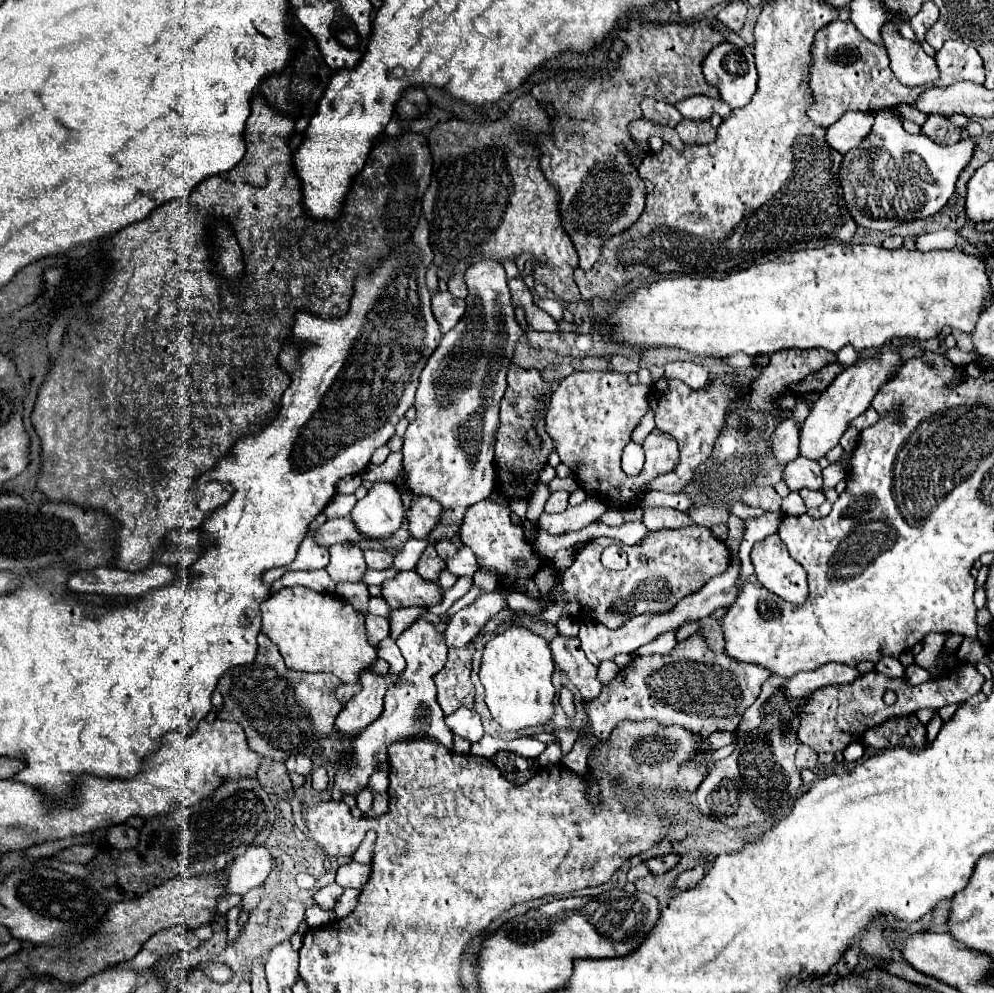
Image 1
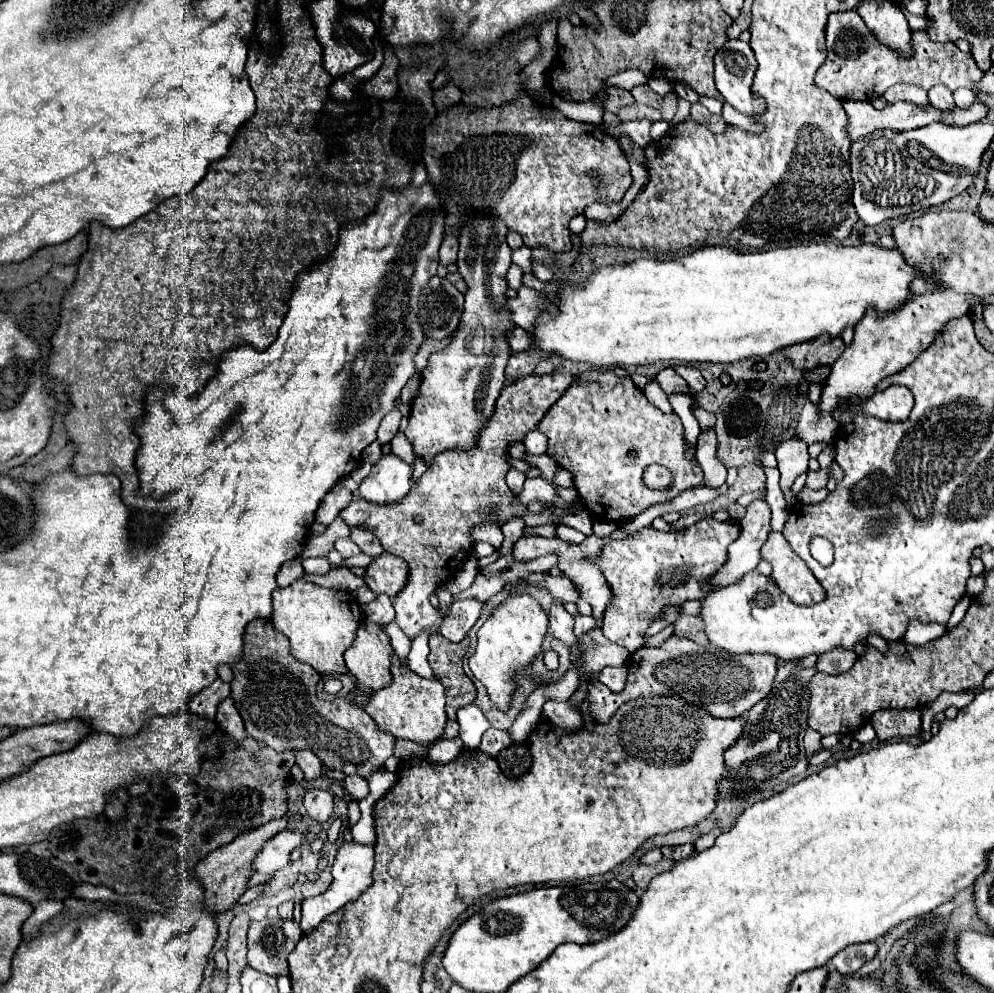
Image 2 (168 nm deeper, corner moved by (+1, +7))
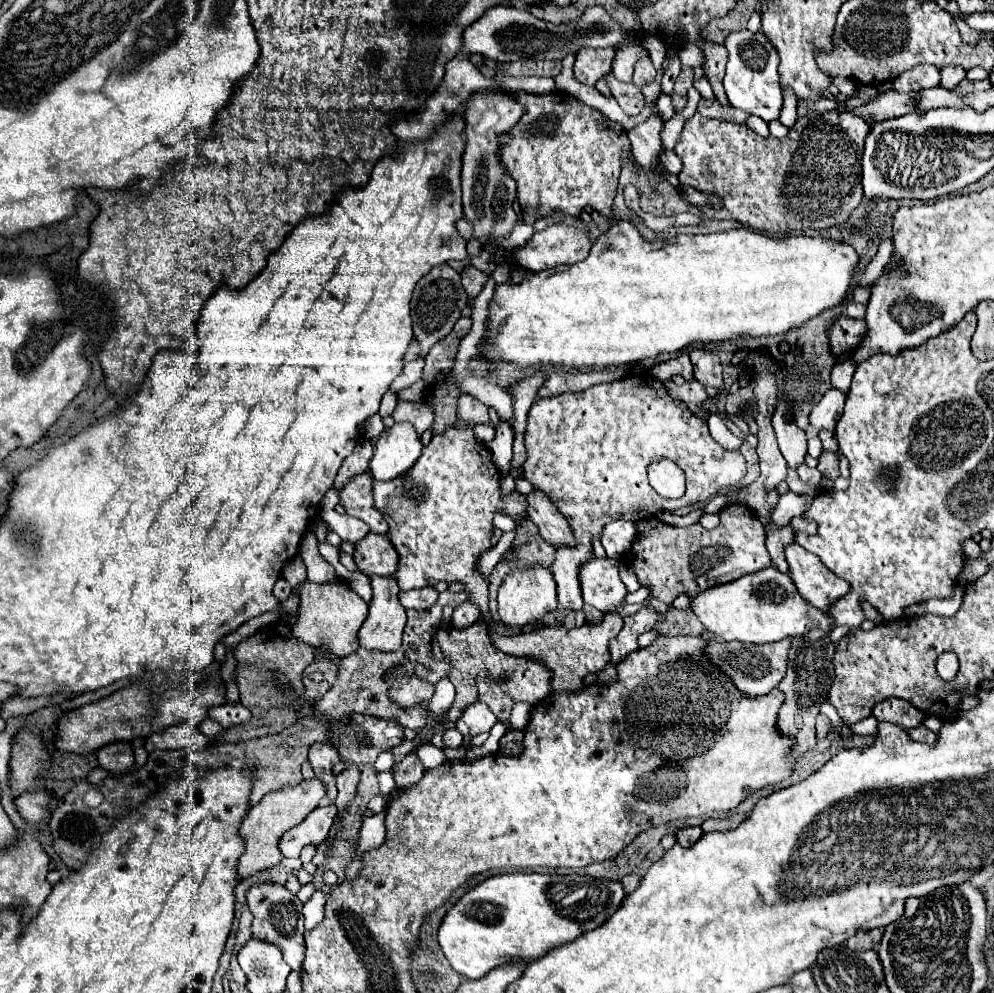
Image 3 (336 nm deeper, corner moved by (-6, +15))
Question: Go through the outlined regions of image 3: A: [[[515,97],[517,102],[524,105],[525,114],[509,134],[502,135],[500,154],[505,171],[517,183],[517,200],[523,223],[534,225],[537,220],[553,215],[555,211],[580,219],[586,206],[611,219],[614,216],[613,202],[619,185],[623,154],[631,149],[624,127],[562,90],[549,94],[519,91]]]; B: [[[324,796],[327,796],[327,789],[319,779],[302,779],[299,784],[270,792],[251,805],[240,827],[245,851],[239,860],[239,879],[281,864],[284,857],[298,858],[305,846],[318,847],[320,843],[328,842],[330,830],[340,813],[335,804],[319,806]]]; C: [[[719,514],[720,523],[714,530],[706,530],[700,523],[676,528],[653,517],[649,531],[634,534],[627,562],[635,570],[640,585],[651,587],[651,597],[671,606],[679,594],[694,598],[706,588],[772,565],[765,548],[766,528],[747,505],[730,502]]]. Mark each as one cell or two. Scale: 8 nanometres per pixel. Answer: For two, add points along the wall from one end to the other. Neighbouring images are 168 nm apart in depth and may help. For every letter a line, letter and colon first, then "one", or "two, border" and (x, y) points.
A: one
B: two, border (318, 806), (279, 839), (278, 848), (284, 856)
C: one

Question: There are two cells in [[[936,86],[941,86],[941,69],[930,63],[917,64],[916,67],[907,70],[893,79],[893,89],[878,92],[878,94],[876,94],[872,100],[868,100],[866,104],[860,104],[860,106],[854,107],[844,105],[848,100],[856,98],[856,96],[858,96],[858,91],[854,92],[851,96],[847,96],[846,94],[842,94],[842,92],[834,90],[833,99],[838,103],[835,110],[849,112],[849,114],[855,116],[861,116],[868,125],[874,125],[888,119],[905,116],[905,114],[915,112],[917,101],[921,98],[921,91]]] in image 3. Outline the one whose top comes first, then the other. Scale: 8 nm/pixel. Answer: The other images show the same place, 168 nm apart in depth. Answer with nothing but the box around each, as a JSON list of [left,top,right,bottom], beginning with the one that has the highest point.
[[893,64,941,92],[833,89,921,125]]

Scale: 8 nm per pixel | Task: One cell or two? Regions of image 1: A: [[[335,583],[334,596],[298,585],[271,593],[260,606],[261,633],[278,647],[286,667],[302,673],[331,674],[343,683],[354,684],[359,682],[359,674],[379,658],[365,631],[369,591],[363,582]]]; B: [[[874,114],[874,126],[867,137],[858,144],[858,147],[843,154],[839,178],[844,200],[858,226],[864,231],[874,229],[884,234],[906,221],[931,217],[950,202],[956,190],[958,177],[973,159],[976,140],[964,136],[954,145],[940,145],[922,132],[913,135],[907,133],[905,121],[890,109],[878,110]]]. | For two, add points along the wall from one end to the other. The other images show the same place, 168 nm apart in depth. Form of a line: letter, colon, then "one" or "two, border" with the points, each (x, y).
A: two, border (333, 596), (344, 599), (364, 614)
B: one

